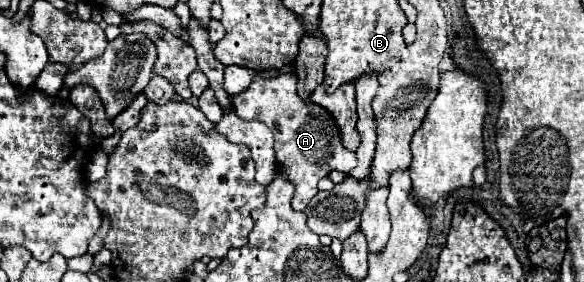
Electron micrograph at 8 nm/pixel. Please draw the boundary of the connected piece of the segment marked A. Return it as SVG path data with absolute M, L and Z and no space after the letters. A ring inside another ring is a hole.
M281 74L275 78L255 78L245 92L233 94L233 106L239 118L263 122L275 136L275 152L281 174L295 186L291 206L297 212L303 212L309 200L317 194L317 182L325 178L331 170L351 172L357 166L357 156L349 150L343 150L339 142L339 130L327 110L305 102L297 94L297 76Z

